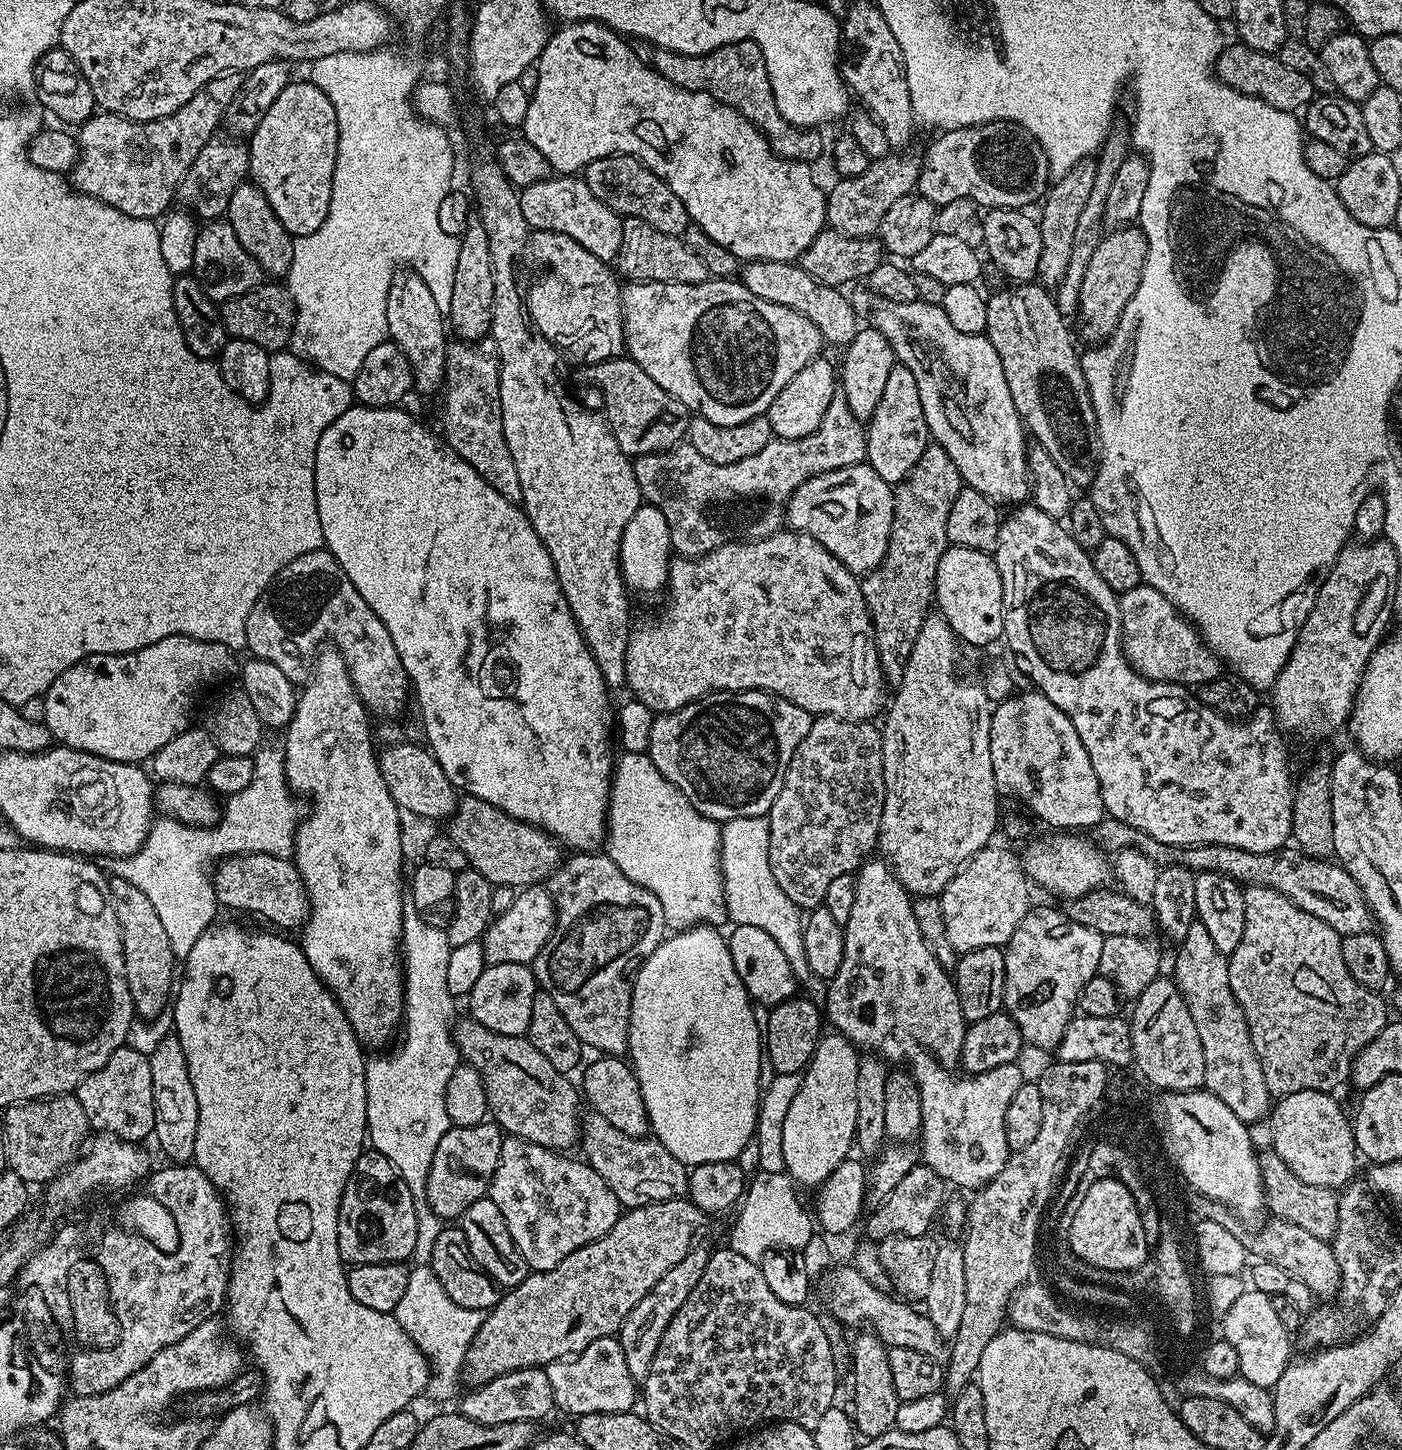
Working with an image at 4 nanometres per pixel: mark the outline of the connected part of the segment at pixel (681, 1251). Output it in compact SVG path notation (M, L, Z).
M687 1198L667 1200L650 1206L627 1209L610 1226L610 1230L602 1238L574 1250L554 1270L545 1272L529 1271L528 1277L518 1286L507 1289L500 1301L485 1315L481 1328L469 1344L463 1364L463 1379L469 1385L485 1384L507 1372L519 1368L544 1368L555 1360L586 1350L590 1342L603 1336L616 1336L622 1322L642 1298L670 1270L670 1266L678 1266L682 1258L697 1243L696 1231L703 1226L705 1213L698 1210Z

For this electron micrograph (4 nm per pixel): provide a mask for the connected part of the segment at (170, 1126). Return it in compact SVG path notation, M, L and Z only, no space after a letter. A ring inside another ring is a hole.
M175 1034L163 1036L148 1061L154 1090L154 1141L173 1165L189 1163L194 1154L194 1134L198 1134L198 1097L194 1094L194 1082L190 1082L190 1070L186 1070L180 1039Z

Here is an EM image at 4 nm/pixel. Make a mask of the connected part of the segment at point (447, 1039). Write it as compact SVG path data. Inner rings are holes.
M408 906L404 910L400 942L404 974L402 1035L400 1045L398 1040L389 1056L373 1055L376 1057L364 1065L367 1139L375 1152L386 1157L390 1166L398 1170L412 1197L420 1202L426 1194L426 1178L430 1174L430 1162L434 1162L434 1150L438 1150L442 1134L450 1127L446 1114L446 1082L450 1082L450 1074L462 1063L462 1057L452 1040L457 1013L452 1005L454 997L446 984L446 966L453 950L447 931L428 924L415 908Z

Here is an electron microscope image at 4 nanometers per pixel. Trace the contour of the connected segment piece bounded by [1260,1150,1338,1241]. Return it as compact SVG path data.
M1271 1150L1260 1156L1260 1173L1264 1183L1264 1199L1266 1208L1275 1219L1294 1222L1294 1226L1302 1226L1302 1230L1310 1230L1314 1238L1331 1241L1338 1226L1338 1196L1333 1189L1326 1186L1310 1186L1310 1182L1302 1182L1282 1158Z

